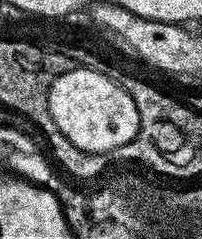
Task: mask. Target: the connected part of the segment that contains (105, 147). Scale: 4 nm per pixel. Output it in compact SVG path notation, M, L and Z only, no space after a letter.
M75 67L50 87L50 113L68 141L88 153L114 154L137 134L136 105L132 97L105 72Z

